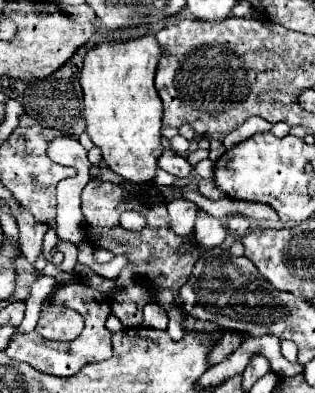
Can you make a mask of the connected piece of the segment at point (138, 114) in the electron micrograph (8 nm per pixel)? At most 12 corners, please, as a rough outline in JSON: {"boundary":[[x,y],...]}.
{"boundary":[[154,36],[90,50],[86,134],[136,186],[156,178]]}

